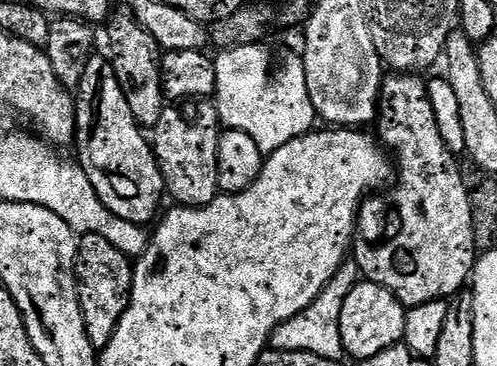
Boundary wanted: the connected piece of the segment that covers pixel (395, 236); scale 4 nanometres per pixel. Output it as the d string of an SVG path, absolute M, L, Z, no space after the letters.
M391 74L383 81L383 91L379 94L379 114L377 117L377 139L384 149L389 153L393 161L394 171L397 179L394 181L395 204L387 208L387 200L383 194L375 194L364 200L359 208L359 219L357 221L357 231L353 241L353 263L359 268L362 279L372 284L380 284L382 288L388 288L391 293L398 298L404 308L416 308L422 304L428 304L434 300L454 297L464 291L463 283L472 279L475 262L477 259L477 249L475 247L475 231L473 230L473 210L471 209L471 192L469 184L463 181L463 172L459 169L460 161L451 153L449 146L445 146L445 138L441 138L441 130L437 130L437 118L433 118L433 102L429 102L427 93L427 80L419 74Z

